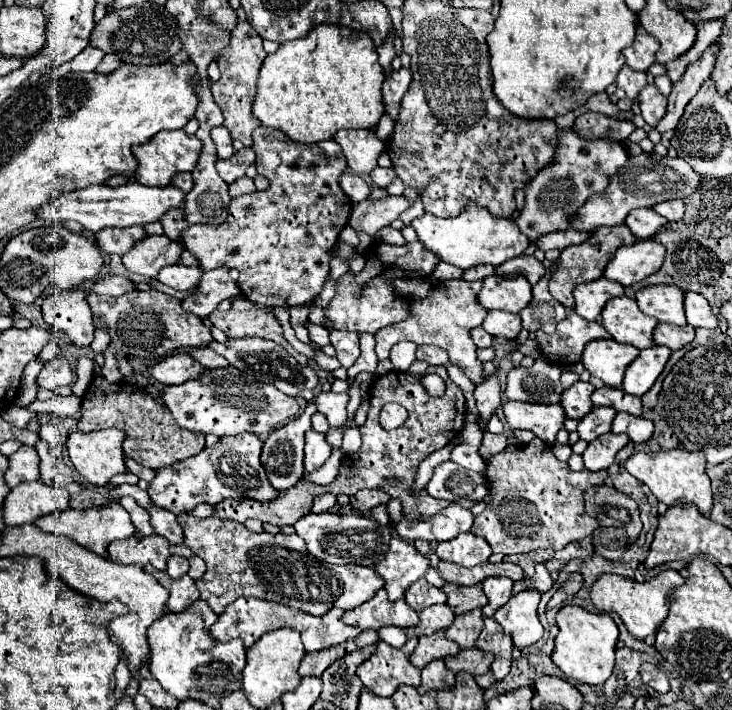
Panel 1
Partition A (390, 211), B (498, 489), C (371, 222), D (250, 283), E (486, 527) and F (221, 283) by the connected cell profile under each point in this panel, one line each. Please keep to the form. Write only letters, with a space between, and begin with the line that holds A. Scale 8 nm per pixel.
A C
B E
D
F

